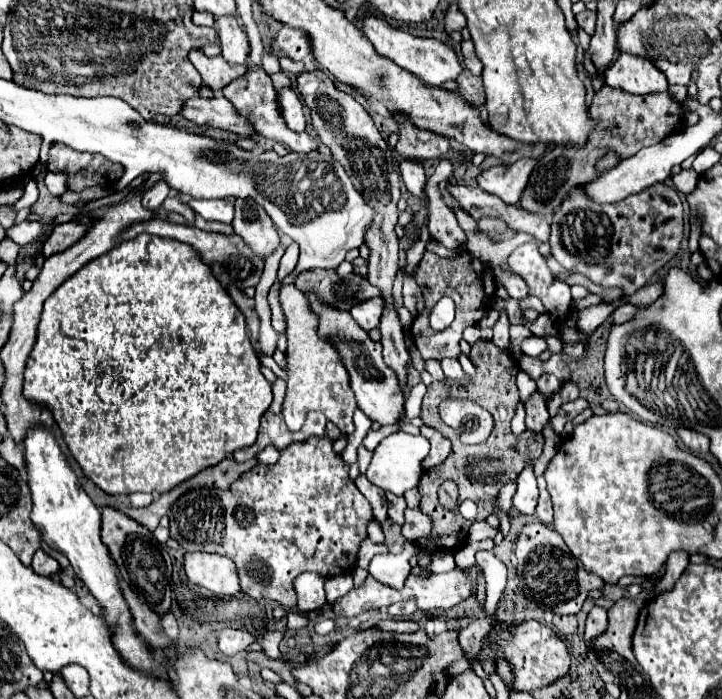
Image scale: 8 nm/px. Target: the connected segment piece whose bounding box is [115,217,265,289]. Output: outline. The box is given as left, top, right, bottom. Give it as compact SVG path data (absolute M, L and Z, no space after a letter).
M151 217L151 219L147 219L147 221L137 221L137 223L129 225L115 241L121 243L121 241L127 241L127 239L135 239L139 233L149 233L149 235L157 235L157 237L167 237L167 239L175 239L175 241L181 241L181 243L191 245L191 247L199 253L199 259L211 269L213 277L215 277L225 289L229 289L231 285L235 285L237 289L245 289L245 287L253 287L253 285L259 283L259 277L261 277L261 271L263 271L265 261L261 261L237 235L207 233L207 231L197 229L197 227L177 225L177 223L171 223L171 221L163 221L163 219L159 219L159 217Z

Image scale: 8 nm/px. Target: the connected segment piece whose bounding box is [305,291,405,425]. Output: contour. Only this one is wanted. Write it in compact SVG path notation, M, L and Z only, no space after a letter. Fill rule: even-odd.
M305 291L309 305L315 315L319 315L319 337L331 341L335 351L341 357L341 363L345 365L349 373L349 385L355 393L357 407L371 419L379 421L381 425L391 425L397 423L399 417L403 415L403 391L397 381L397 373L385 365L383 355L381 355L381 343L375 343L367 331L363 331L351 317L349 311L341 311L337 307L331 307L329 303L321 301L313 291Z

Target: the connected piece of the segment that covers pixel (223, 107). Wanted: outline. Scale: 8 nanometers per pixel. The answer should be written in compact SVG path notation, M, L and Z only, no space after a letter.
M199 95L191 97L183 103L181 115L195 125L209 123L211 127L227 129L239 135L253 135L249 133L249 125L245 125L245 121L241 121L237 113L233 113L233 105L229 105L225 97L213 97L213 99L203 99Z

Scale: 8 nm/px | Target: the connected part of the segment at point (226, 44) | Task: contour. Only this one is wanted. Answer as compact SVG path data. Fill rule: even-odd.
M221 17L215 21L221 55L231 65L243 65L249 57L249 41L235 17Z

